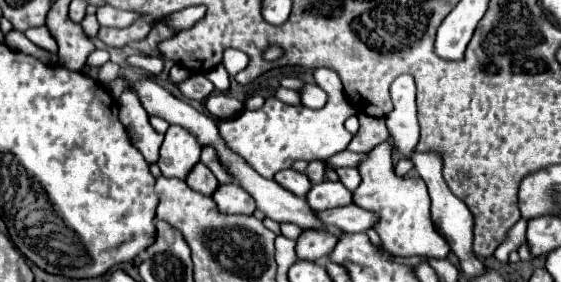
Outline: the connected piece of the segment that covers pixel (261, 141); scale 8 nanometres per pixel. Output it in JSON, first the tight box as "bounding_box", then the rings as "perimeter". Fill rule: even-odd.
{"bounding_box":[206,71,356,179],"perimeter":[[[330,71],[330,77],[332,77],[330,99],[322,109],[286,105],[276,97],[268,97],[260,109],[256,109],[256,111],[244,109],[242,111],[242,103],[234,97],[228,97],[228,95],[208,97],[206,107],[208,107],[210,115],[214,115],[216,119],[226,119],[226,121],[218,123],[218,129],[220,129],[220,135],[224,137],[224,141],[228,143],[228,147],[234,149],[238,155],[242,155],[266,179],[272,179],[280,169],[292,167],[294,161],[300,161],[300,159],[304,159],[304,161],[324,159],[326,161],[328,157],[332,157],[348,147],[352,133],[346,131],[342,119],[356,115],[356,111],[354,111],[354,105],[346,99],[340,77],[332,71]],[[294,135],[296,135],[296,139],[294,139]]]}

